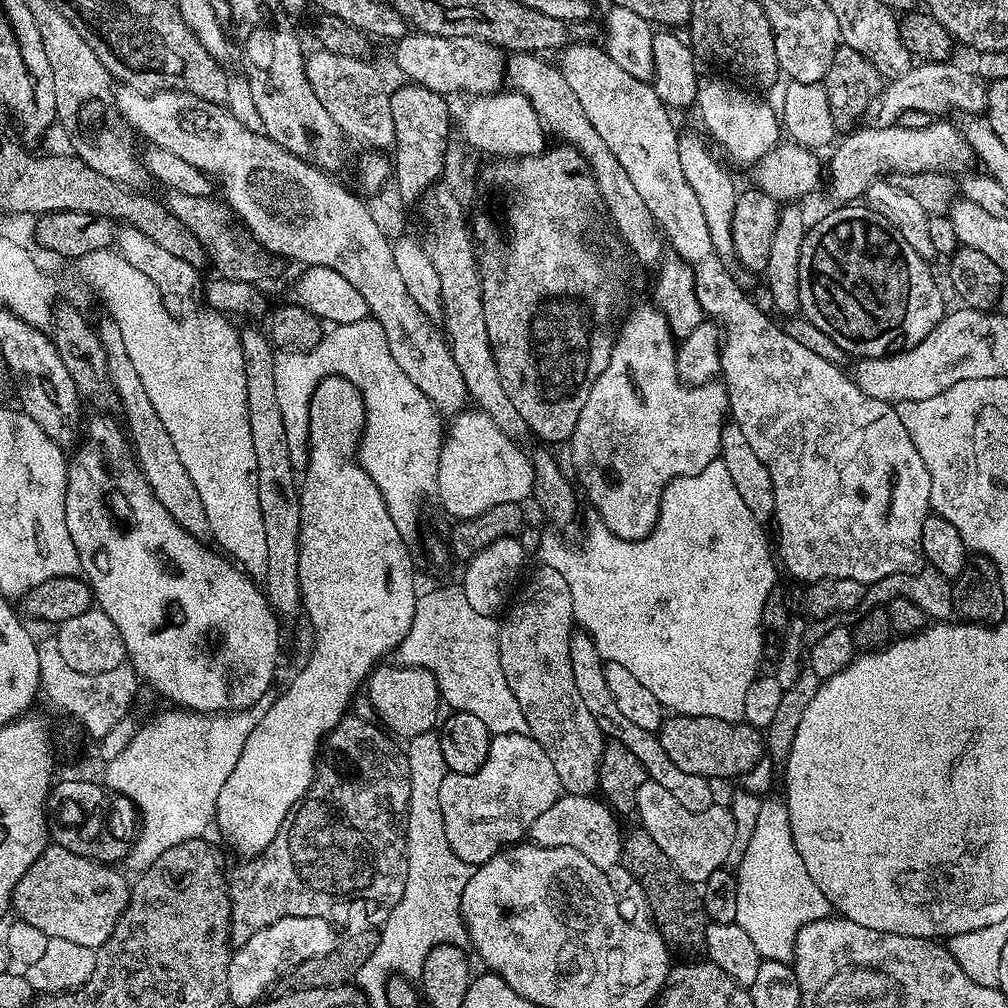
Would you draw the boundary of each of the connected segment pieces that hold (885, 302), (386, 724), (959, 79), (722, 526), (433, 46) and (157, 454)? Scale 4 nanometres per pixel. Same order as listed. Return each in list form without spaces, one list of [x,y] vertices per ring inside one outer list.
[[[867,203],[841,204],[833,207],[833,209],[833,212],[826,213],[816,225],[813,223],[809,227],[802,242],[802,258],[798,266],[798,286],[800,287],[800,312],[803,317],[813,323],[819,330],[822,330],[831,341],[836,342],[841,350],[852,358],[873,360],[879,356],[891,356],[893,352],[904,352],[908,348],[918,346],[918,342],[922,342],[922,338],[926,338],[926,334],[930,334],[930,330],[934,330],[934,326],[938,326],[938,322],[946,314],[944,296],[940,293],[940,288],[936,285],[931,270],[928,269],[931,268],[929,261],[923,260],[912,249],[910,242],[906,242],[906,238],[902,238],[902,234],[898,234],[894,230],[894,226],[890,226],[890,222],[886,222],[886,218],[882,218],[882,214],[870,210]]]
[[[377,665],[366,681],[366,695],[373,705],[377,719],[382,720],[381,725],[391,735],[402,740],[433,731],[438,722],[438,706],[441,707],[442,704],[435,677],[424,668],[386,665]]]
[[[920,62],[902,75],[891,77],[881,92],[872,97],[863,119],[867,127],[888,128],[897,123],[906,110],[926,110],[936,118],[939,112],[948,112],[951,108],[957,113],[983,113],[986,108],[985,81],[974,73],[960,70],[952,62]]]
[[[717,458],[714,462],[710,462],[710,466],[706,466],[706,470],[698,474],[671,480],[662,494],[658,522],[652,533],[646,538],[623,540],[615,536],[603,522],[596,518],[593,519],[592,528],[584,532],[584,552],[568,552],[564,544],[554,546],[548,544],[543,547],[542,556],[545,556],[543,559],[550,562],[553,567],[566,570],[566,583],[574,589],[575,593],[575,623],[582,626],[583,631],[591,636],[603,660],[618,662],[620,666],[626,666],[626,670],[630,670],[630,674],[634,674],[634,678],[638,678],[638,682],[646,686],[646,690],[650,690],[650,694],[654,694],[654,698],[658,698],[658,702],[669,713],[678,716],[709,716],[740,722],[744,719],[746,690],[750,690],[750,682],[756,680],[758,675],[756,667],[759,666],[760,655],[764,652],[766,633],[763,629],[762,606],[778,584],[776,580],[778,564],[774,559],[769,537],[768,540],[764,537],[764,531],[765,529],[756,523],[750,510],[746,510],[746,502],[742,502],[738,489],[730,478],[730,470],[726,470],[723,462]]]
[[[413,31],[395,41],[396,68],[411,83],[441,94],[472,92],[473,97],[499,92],[506,84],[506,56],[495,44],[470,36],[431,36]]]
[[[104,318],[104,321],[98,324],[98,331],[102,346],[106,350],[112,385],[116,387],[120,399],[119,411],[124,412],[123,423],[126,425],[130,447],[137,464],[144,471],[144,477],[154,498],[158,498],[158,502],[166,506],[168,516],[174,518],[174,522],[178,522],[182,530],[186,530],[191,536],[207,537],[208,519],[206,510],[202,507],[202,498],[198,498],[198,489],[195,488],[190,474],[186,474],[186,466],[182,466],[182,458],[178,458],[178,450],[174,450],[174,442],[170,442],[170,434],[166,434],[166,426],[162,426],[158,410],[154,410],[151,405],[146,388],[142,386],[142,378],[138,378],[138,370],[134,370],[134,362],[130,362],[126,342],[122,339],[122,330],[118,330],[111,318]]]

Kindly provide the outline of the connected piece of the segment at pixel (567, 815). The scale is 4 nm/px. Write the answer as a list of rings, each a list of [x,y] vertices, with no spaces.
[[[561,795],[559,800],[545,810],[534,826],[530,826],[527,839],[538,846],[566,846],[578,850],[578,854],[586,854],[594,866],[605,870],[620,863],[620,842],[622,827],[618,821],[617,813],[613,812],[603,799],[592,796]]]

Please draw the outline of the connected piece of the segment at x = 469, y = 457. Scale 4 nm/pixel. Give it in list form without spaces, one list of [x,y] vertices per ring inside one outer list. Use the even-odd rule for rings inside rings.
[[[465,410],[451,417],[446,428],[444,443],[438,458],[437,490],[440,504],[456,520],[469,520],[490,506],[502,502],[520,504],[532,496],[532,457],[519,448],[517,441],[508,436],[481,410]]]

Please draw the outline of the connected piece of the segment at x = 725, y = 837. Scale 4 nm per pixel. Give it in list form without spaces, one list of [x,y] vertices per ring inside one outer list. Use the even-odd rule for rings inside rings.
[[[647,779],[642,782],[638,790],[635,815],[640,816],[639,827],[645,828],[650,838],[658,842],[662,854],[670,858],[674,870],[678,870],[678,874],[682,874],[682,878],[686,878],[686,882],[690,882],[693,886],[703,885],[704,880],[710,878],[712,869],[723,866],[726,862],[726,854],[730,854],[730,842],[734,842],[734,818],[731,807],[724,805],[723,808],[720,802],[713,803],[712,807],[701,812],[691,812],[686,810],[686,806],[679,804],[676,799],[670,798],[670,790],[658,786],[658,782]]]

